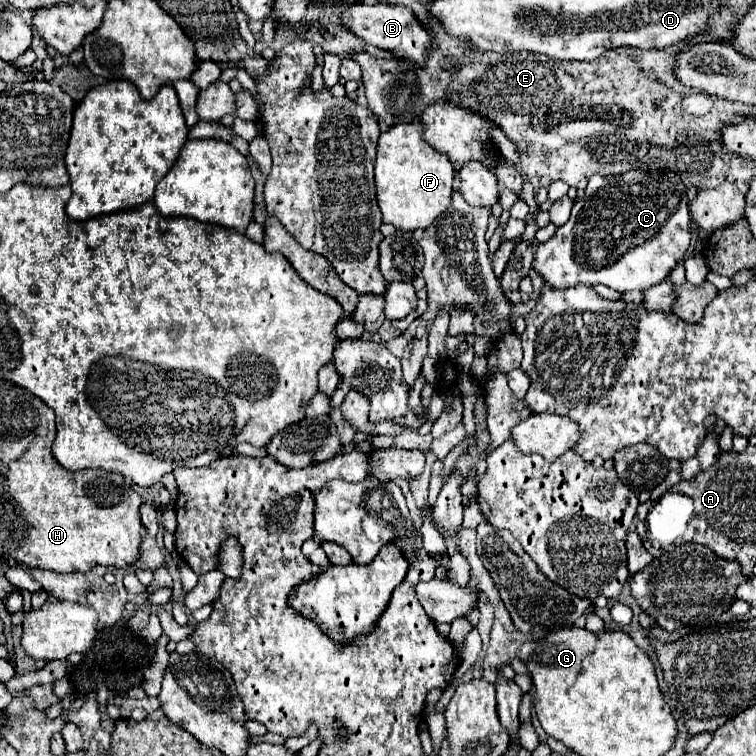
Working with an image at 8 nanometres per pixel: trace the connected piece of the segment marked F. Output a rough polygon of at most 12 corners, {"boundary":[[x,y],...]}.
{"boundary":[[416,123],[380,135],[382,219],[430,227],[450,205],[454,167]]}

